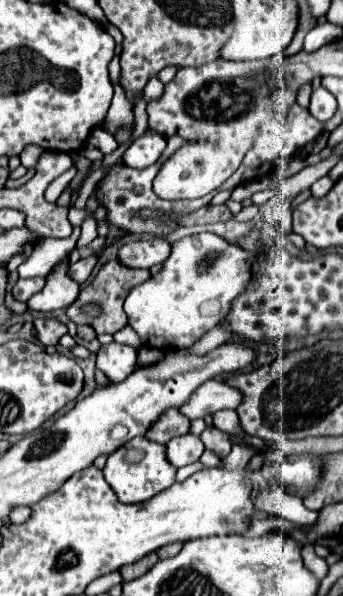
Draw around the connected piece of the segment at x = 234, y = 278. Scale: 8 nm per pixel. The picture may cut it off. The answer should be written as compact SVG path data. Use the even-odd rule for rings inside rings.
M209 232L175 242L163 270L129 292L125 300L129 326L139 334L143 346L149 348L175 350L195 344L225 318L229 304L249 282L247 260L249 250Z

